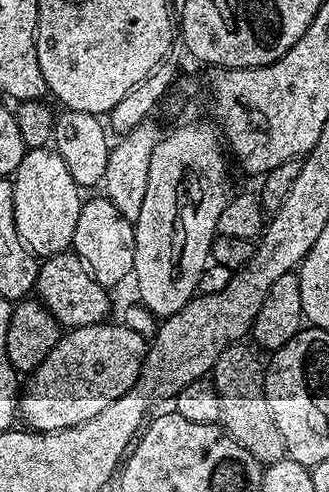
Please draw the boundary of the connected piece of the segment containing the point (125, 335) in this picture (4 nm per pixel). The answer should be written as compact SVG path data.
M106 322L68 329L55 346L55 350L51 350L51 354L43 358L36 372L28 377L29 389L26 392L24 389L19 400L19 416L22 421L25 419L24 427L34 432L55 432L79 426L87 422L87 418L95 418L95 414L111 406L115 398L123 398L123 394L127 394L127 390L135 386L145 361L146 347L146 337L129 328L124 322Z

